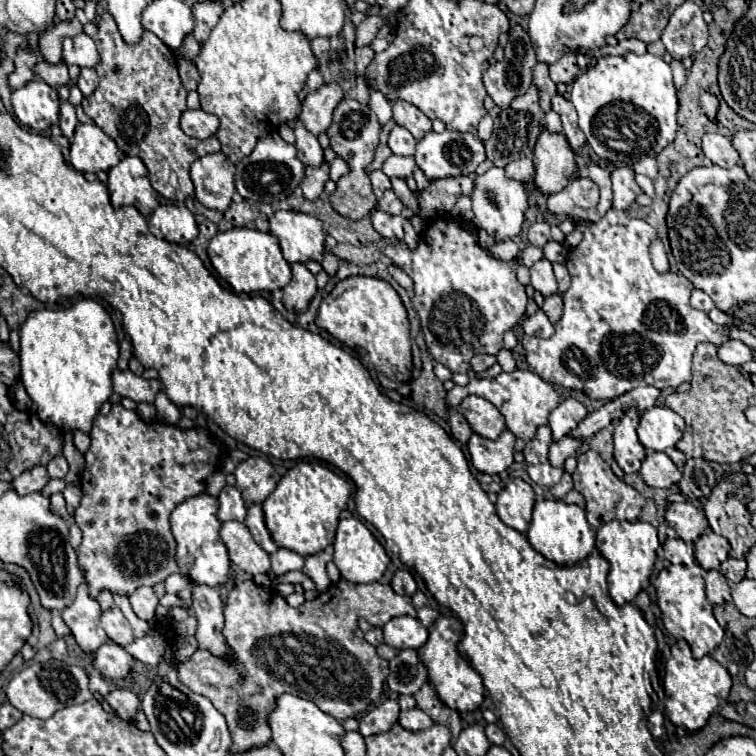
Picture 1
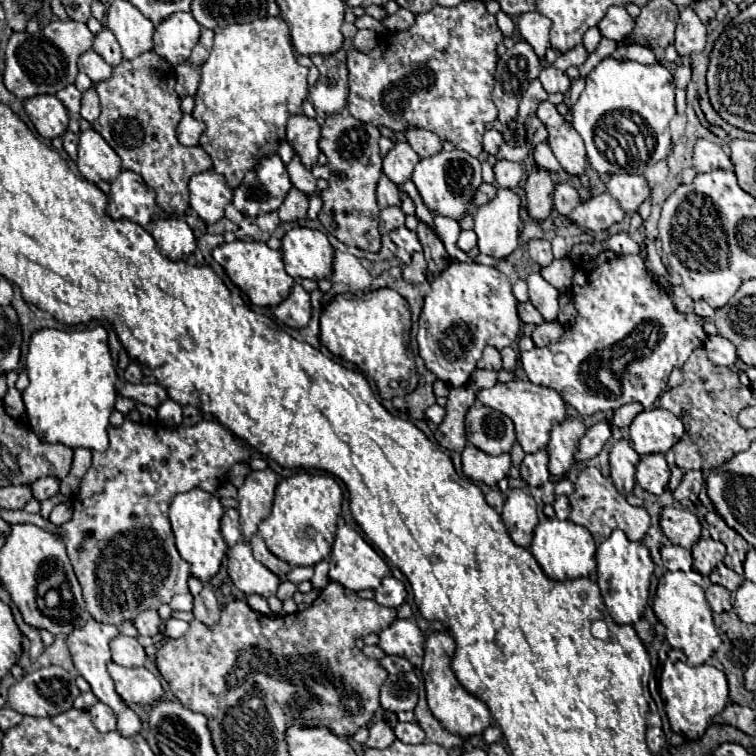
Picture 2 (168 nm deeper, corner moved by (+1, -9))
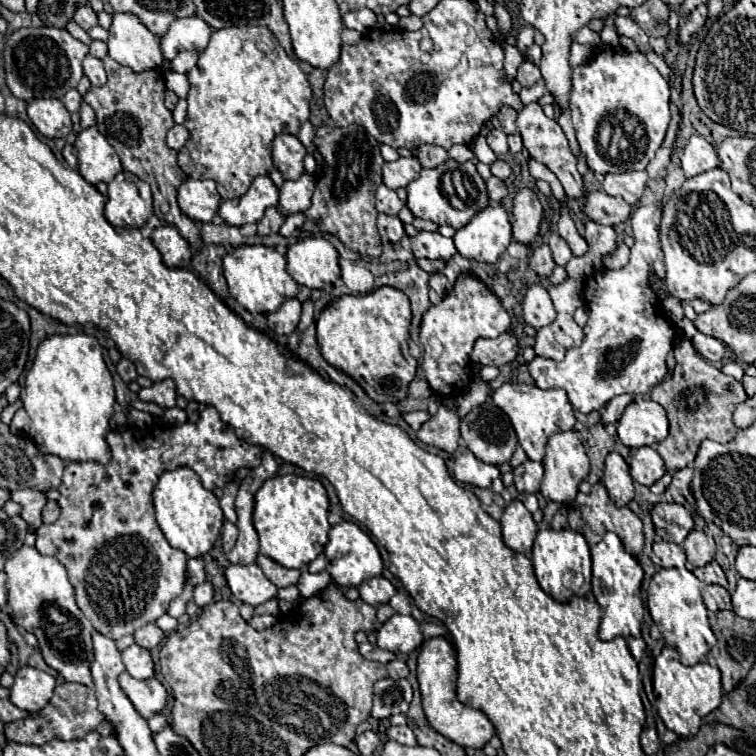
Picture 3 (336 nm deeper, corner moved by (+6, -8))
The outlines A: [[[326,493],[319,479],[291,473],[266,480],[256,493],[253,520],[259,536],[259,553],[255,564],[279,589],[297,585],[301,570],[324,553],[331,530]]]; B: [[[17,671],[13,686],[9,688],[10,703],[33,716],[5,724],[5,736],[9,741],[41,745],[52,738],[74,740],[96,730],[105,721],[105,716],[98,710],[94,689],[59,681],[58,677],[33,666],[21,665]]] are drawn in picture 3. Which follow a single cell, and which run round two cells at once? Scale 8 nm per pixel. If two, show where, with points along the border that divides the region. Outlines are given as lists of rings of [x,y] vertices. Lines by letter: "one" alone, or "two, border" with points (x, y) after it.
A: two, border (259, 553), (271, 557), (285, 567), (300, 570)
B: two, border (58, 680), (53, 696), (44, 707), (33, 714)

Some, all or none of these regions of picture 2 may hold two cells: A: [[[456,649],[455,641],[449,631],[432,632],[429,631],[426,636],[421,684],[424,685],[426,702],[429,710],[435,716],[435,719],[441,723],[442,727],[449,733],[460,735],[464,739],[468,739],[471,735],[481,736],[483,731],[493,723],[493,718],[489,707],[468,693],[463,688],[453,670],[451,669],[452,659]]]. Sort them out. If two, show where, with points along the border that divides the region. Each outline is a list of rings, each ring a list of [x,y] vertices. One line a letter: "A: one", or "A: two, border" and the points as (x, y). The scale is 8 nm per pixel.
A: one

